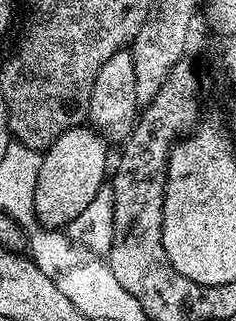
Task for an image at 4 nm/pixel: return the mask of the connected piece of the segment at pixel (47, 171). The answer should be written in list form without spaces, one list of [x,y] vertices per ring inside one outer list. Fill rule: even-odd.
[[[82,124],[63,132],[63,136],[44,151],[33,193],[33,213],[40,225],[47,230],[59,230],[95,200],[99,188],[107,182],[107,171],[111,166],[109,149],[110,143],[92,125]]]

